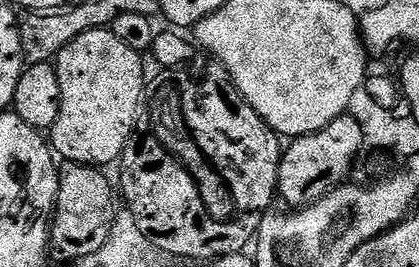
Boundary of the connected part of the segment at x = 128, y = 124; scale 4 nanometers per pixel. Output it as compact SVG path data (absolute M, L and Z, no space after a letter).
M108 27L79 34L58 53L55 67L59 78L61 105L59 118L51 129L51 148L62 161L104 166L112 160L122 159L123 153L130 147L129 135L134 135L137 113L141 111L141 101L147 92L145 64L141 60L144 60L142 53L119 42L119 38L115 38Z

